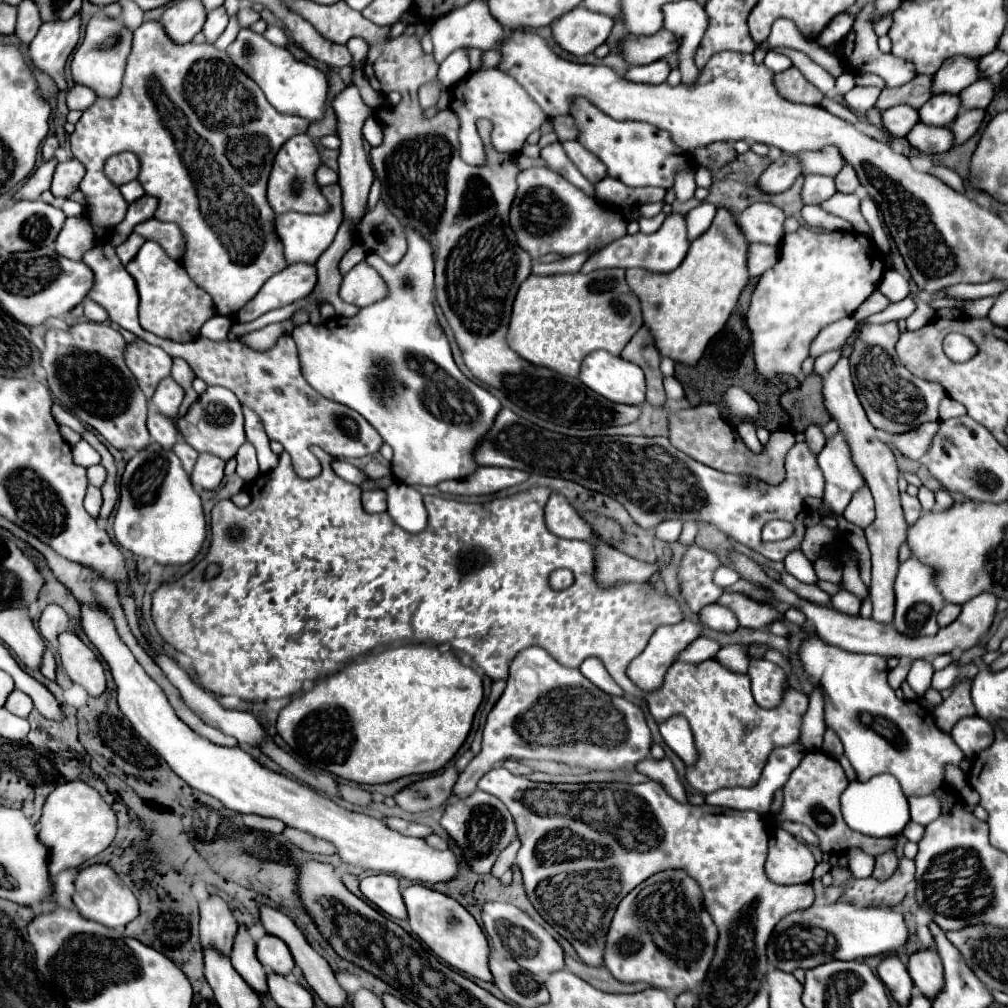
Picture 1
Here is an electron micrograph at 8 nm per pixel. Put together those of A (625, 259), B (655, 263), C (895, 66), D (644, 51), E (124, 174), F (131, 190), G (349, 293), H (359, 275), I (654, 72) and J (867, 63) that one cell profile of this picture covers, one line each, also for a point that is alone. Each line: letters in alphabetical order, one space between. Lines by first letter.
A B
C J
D
E
F
G H
I

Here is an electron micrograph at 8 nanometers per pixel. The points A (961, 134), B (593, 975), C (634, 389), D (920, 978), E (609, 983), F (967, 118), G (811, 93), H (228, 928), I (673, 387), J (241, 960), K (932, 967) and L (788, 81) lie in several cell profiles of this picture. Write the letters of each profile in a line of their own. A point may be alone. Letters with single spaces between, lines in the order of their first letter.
A F
B E
C
D K
G L
H
I
J

